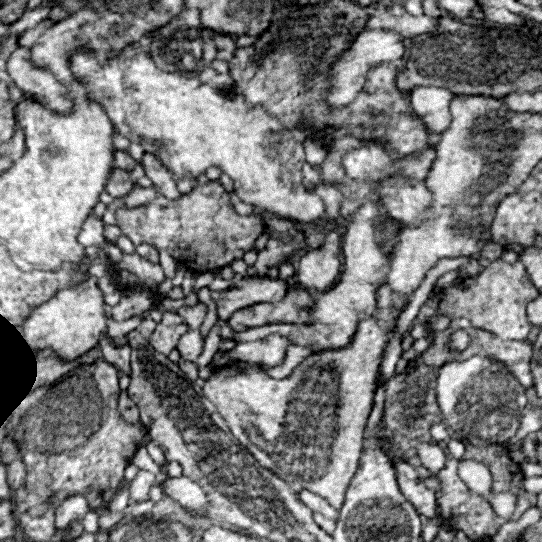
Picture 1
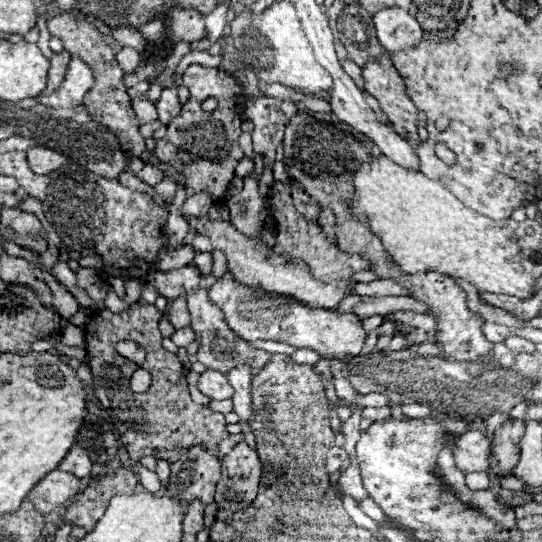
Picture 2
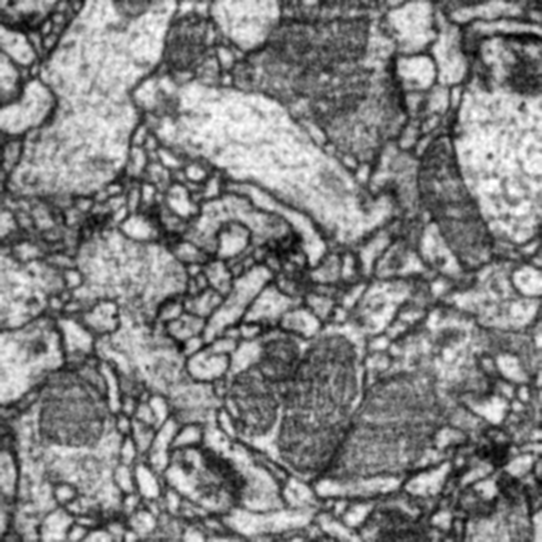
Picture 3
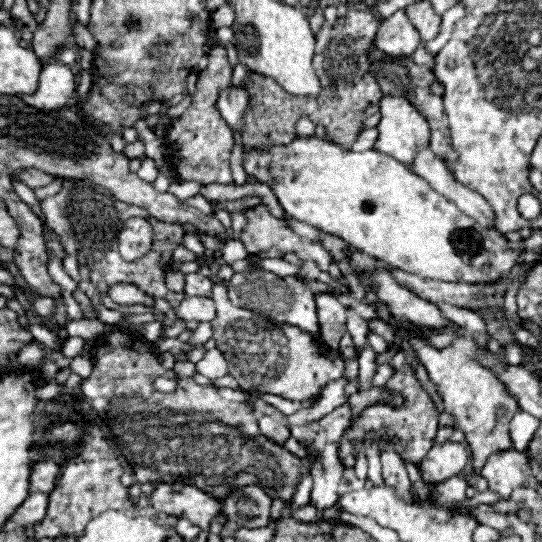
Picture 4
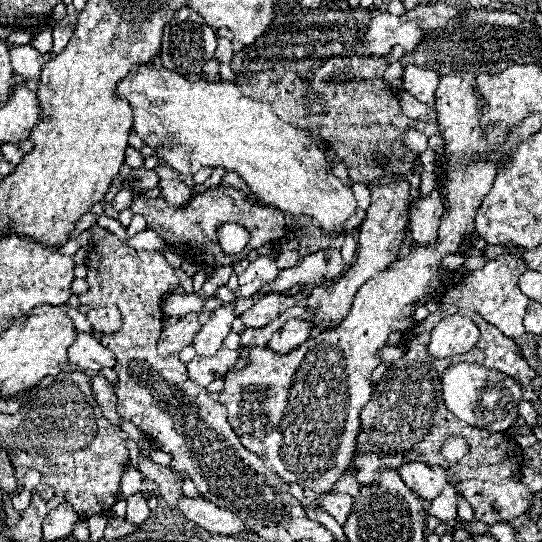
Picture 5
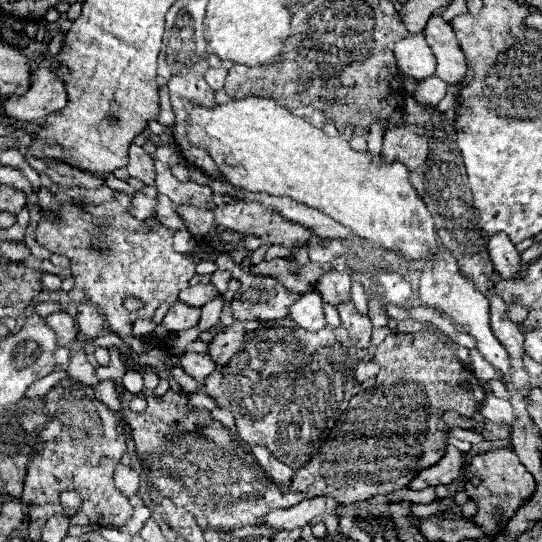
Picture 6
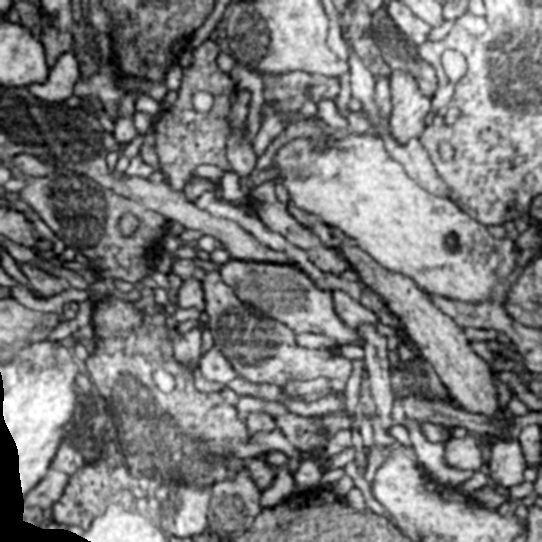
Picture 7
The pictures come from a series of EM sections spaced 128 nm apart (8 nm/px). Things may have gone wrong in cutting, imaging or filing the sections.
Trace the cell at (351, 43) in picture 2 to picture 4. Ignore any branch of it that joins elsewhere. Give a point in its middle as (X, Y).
(398, 78)

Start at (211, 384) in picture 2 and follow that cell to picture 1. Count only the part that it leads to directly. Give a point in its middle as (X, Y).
(191, 371)

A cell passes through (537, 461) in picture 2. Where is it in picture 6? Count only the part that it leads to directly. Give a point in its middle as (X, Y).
(497, 410)

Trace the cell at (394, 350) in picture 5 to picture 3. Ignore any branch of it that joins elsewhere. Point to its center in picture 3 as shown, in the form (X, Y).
(381, 361)

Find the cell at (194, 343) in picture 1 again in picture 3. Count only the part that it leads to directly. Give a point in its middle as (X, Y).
(245, 290)

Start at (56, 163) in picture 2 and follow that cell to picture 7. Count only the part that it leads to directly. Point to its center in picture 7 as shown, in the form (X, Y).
(31, 167)

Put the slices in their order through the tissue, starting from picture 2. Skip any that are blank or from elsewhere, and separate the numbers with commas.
2, 7, 4, 6, 3, 5, 1

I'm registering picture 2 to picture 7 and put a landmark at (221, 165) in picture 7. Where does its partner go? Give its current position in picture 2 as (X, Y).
(235, 171)

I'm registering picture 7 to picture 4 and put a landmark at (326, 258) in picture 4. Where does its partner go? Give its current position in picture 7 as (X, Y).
(327, 255)

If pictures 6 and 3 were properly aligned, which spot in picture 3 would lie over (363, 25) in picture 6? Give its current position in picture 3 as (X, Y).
(358, 32)

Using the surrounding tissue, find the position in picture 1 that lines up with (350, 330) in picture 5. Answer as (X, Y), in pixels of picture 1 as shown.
(358, 334)

